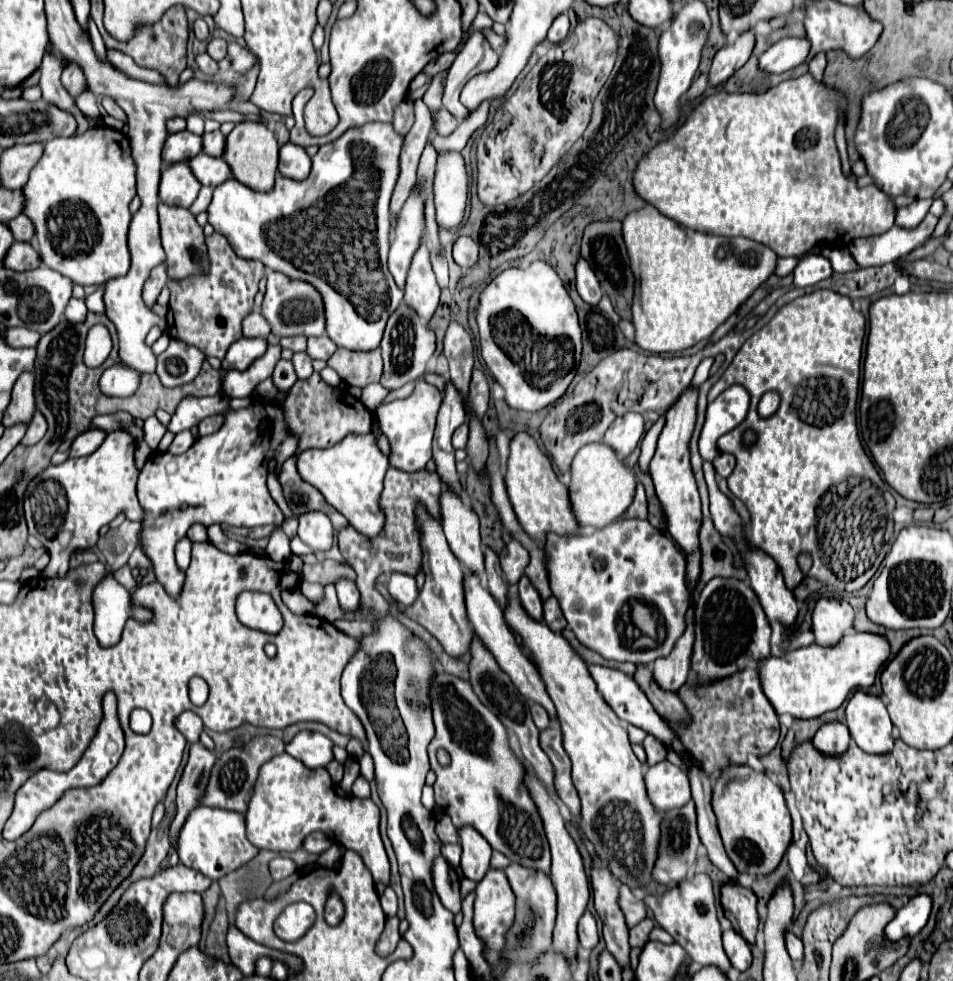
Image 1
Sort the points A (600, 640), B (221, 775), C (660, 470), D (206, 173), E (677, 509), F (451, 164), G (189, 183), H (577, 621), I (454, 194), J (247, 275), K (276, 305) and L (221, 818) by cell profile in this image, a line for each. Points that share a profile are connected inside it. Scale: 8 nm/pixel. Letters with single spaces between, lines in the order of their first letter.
A H
B
C E
D
F I
G
J
K
L

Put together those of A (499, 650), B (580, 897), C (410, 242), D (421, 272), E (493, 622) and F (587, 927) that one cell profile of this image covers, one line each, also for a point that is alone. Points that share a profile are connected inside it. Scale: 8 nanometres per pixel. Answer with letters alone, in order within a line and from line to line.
A E
B
C
D
F

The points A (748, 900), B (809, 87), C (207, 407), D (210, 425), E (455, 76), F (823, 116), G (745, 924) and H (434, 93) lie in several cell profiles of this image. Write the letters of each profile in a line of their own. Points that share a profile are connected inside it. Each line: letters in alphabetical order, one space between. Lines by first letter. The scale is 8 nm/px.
A G
B F
C
D
E
H

